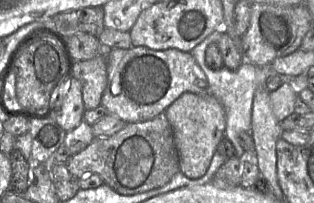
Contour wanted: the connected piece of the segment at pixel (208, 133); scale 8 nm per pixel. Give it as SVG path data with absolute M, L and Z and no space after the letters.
M183 93L164 111L179 155L180 171L190 179L207 172L219 143L225 137L226 117L221 103L211 94Z

